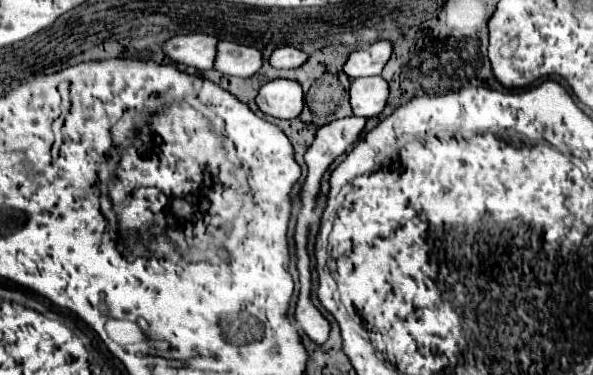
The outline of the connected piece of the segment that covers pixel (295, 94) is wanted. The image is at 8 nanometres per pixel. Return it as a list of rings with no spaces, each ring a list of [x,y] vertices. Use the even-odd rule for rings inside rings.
[[[272,80],[264,84],[256,96],[256,104],[262,114],[292,120],[304,108],[304,94],[298,82],[292,80]]]

